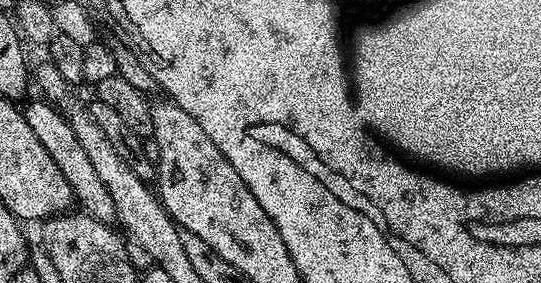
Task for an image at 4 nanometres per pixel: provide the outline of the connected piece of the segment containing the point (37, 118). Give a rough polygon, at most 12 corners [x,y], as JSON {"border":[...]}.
{"border":[[41,97],[23,118],[74,204],[114,226],[113,199],[70,120]]}

